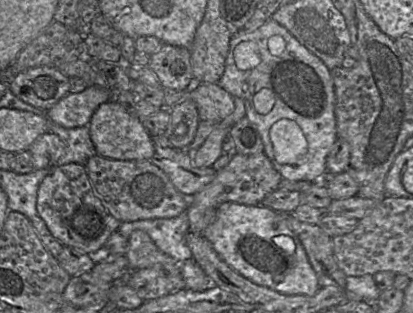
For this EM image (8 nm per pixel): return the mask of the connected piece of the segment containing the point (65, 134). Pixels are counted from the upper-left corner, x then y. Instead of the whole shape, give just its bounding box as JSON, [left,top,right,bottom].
[49,122,97,166]

